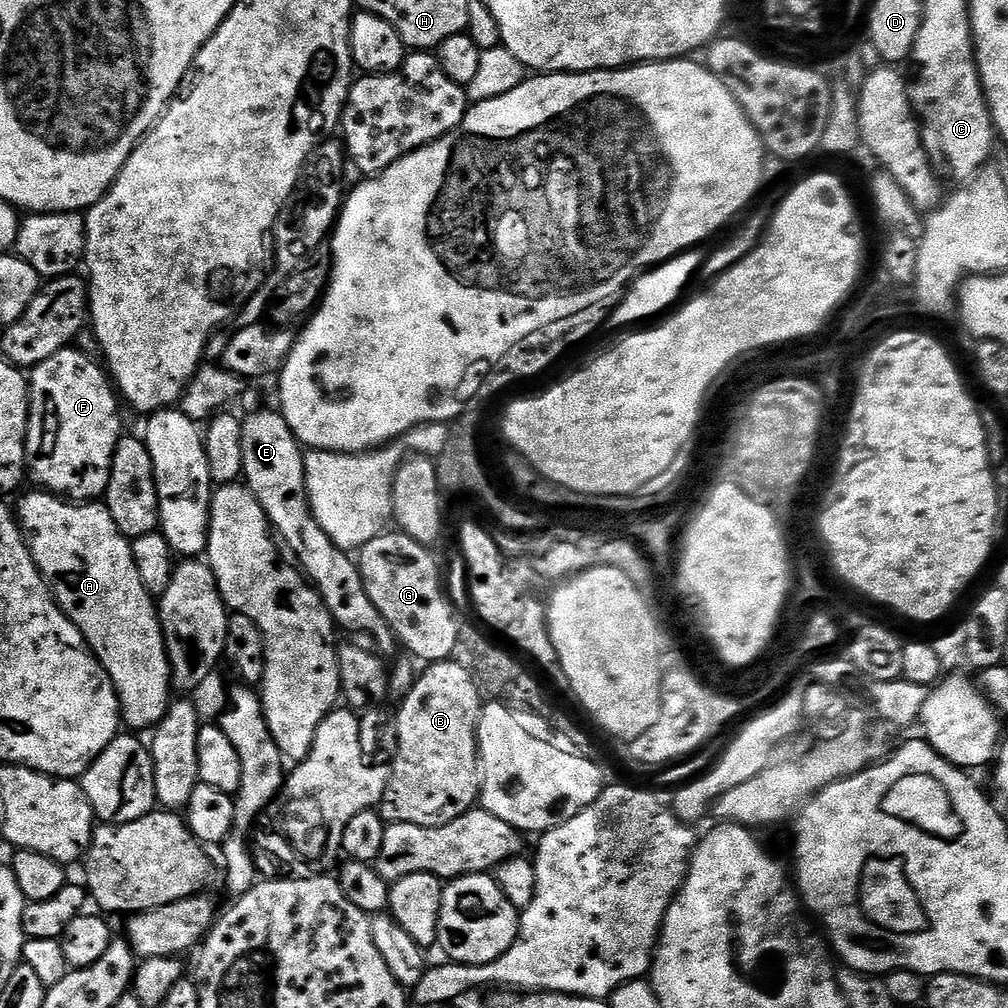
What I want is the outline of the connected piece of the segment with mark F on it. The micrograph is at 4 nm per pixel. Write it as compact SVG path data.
M69 346L38 362L28 376L26 472L37 489L69 502L92 502L107 493L114 450L122 435L118 393L107 371L97 364Z

